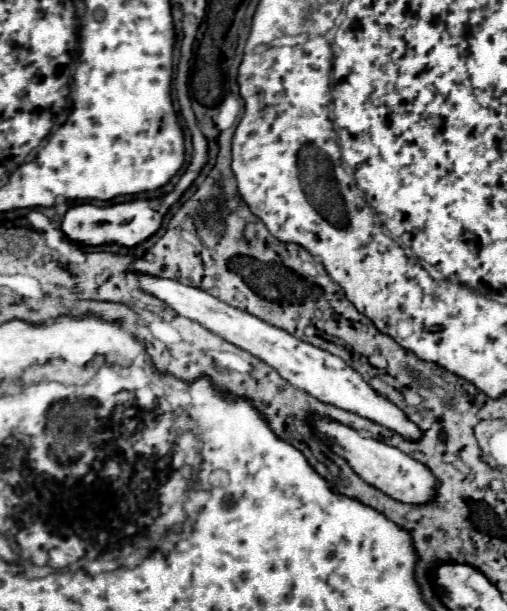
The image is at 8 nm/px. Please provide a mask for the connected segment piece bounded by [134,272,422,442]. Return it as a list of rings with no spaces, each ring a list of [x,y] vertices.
[[[134,272],[140,290],[144,290],[146,294],[156,296],[158,300],[162,300],[164,304],[168,304],[174,312],[178,312],[180,316],[186,316],[198,324],[202,324],[204,328],[208,328],[210,332],[222,336],[224,340],[236,344],[238,348],[254,354],[256,358],[260,358],[262,362],[270,364],[274,370],[278,370],[278,374],[288,380],[292,386],[308,392],[310,396],[318,398],[320,402],[326,404],[334,404],[342,410],[348,410],[352,414],[358,414],[362,418],[368,418],[388,430],[392,430],[394,434],[400,434],[402,438],[416,442],[422,438],[422,430],[408,420],[408,416],[404,414],[402,408],[398,408],[394,402],[390,402],[386,396],[378,394],[354,368],[350,368],[344,360],[340,360],[338,356],[316,348],[304,340],[294,338],[292,334],[266,324],[264,320],[238,310],[234,306],[228,306],[226,302],[210,296],[208,292],[194,288],[194,286],[186,286],[178,280],[168,280],[168,278],[158,278],[158,276],[150,276],[150,274],[140,274]]]

